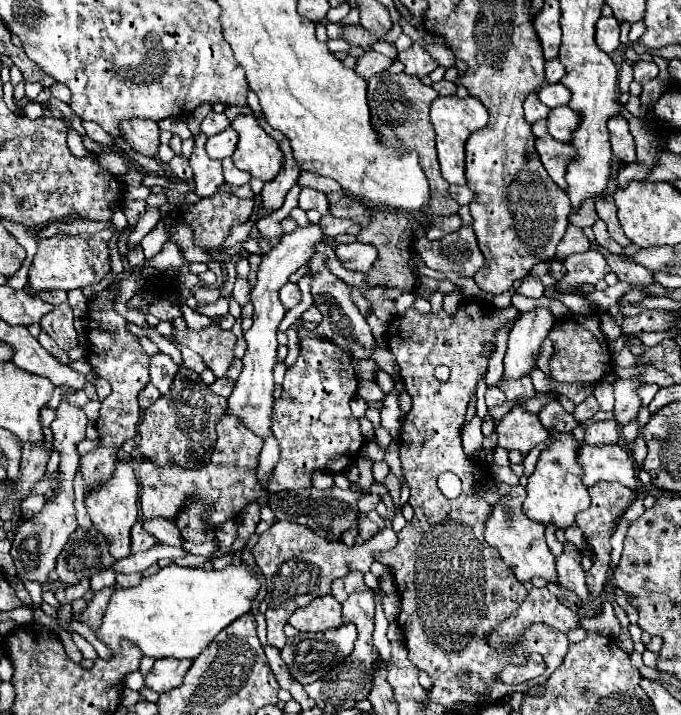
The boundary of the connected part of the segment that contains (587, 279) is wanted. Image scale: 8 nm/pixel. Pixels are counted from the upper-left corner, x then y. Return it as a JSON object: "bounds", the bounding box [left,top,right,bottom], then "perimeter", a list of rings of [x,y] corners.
{"bounds":[554,250,610,294],"perimeter":[[[588,250],[584,254],[570,254],[568,258],[564,258],[564,266],[566,276],[554,286],[560,294],[574,294],[586,284],[594,286],[600,278],[610,272],[608,260],[596,250]]]}

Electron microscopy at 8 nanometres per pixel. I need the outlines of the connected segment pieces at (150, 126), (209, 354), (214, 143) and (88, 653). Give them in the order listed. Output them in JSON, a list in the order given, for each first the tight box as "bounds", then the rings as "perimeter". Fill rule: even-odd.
[{"bounds":[120,118,160,156],"perimeter":[[[128,118],[128,120],[124,120],[120,134],[136,152],[140,152],[144,156],[156,156],[156,150],[160,144],[156,122],[140,120],[140,118]]]},{"bounds":[172,328,236,378],"perimeter":[[[174,328],[172,332],[180,344],[184,344],[190,350],[194,350],[196,354],[200,354],[204,364],[220,378],[220,376],[224,376],[224,372],[230,368],[230,362],[234,360],[232,352],[234,352],[236,336],[230,330],[226,330],[226,332],[220,332],[220,328],[214,328],[214,330],[216,332],[210,332],[210,330],[178,332]]]},{"bounds":[206,126,238,160],"perimeter":[[[228,126],[224,132],[210,136],[210,142],[206,146],[210,150],[210,158],[222,160],[222,158],[228,158],[234,154],[236,144],[238,144],[238,132],[232,126]]]},{"bounds":[72,632,98,660],"perimeter":[[[73,632],[72,639],[76,646],[80,649],[83,658],[95,660],[98,658],[96,651],[93,646],[88,643],[82,636],[80,636],[77,632]]]}]

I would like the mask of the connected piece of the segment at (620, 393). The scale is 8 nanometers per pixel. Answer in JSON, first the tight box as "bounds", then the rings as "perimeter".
{"bounds":[614,378,642,426],"perimeter":[[[618,378],[614,382],[614,398],[616,398],[616,420],[620,426],[630,422],[630,418],[636,418],[642,402],[636,390],[642,386],[640,380],[636,378]]]}

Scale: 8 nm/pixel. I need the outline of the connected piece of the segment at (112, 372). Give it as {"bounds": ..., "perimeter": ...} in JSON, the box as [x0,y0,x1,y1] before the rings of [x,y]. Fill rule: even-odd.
{"bounds":[80,286,150,490],"perimeter":[[[116,286],[106,288],[96,296],[96,300],[90,302],[88,310],[88,354],[86,360],[90,362],[96,376],[104,378],[112,386],[112,394],[102,400],[100,416],[96,422],[98,430],[98,450],[92,450],[80,458],[80,474],[84,478],[84,490],[94,490],[100,484],[104,484],[108,478],[112,478],[116,468],[116,454],[122,448],[122,444],[136,436],[136,424],[140,416],[138,406],[138,392],[150,382],[148,378],[148,354],[142,350],[138,336],[134,336],[126,328],[126,320],[114,310],[116,302]]]}

